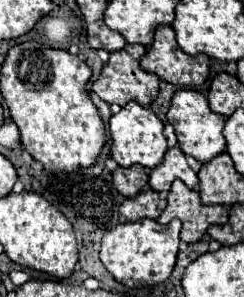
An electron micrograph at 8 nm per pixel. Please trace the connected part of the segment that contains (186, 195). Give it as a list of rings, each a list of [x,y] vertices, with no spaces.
[[[174,180],[168,192],[168,206],[160,214],[158,222],[168,224],[172,218],[182,220],[180,240],[198,242],[210,224],[226,224],[228,208],[226,206],[204,206],[196,190],[182,184],[182,180]]]

